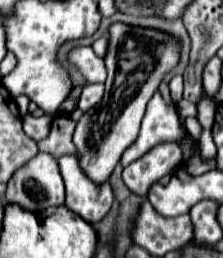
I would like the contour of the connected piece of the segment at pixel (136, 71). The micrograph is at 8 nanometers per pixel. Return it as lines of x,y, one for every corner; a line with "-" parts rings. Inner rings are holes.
116,21
108,29
108,51
106,51
106,93
98,107
92,107
82,115
74,131
74,145
80,153
80,167
96,181
108,181
114,165
122,157
124,149
134,143
146,105
158,91
164,77
180,63
182,43
178,37
152,27
136,27

